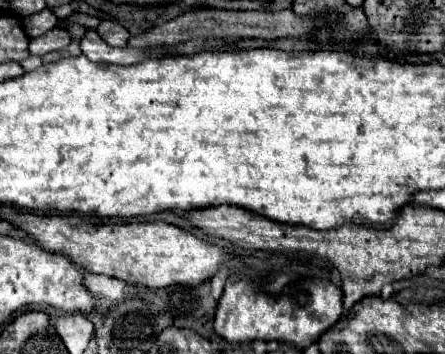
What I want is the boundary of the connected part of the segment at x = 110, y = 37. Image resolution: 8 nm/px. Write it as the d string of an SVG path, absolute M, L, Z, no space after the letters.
M103 20L103 22L97 26L97 32L101 34L101 38L103 38L109 46L117 46L117 48L125 48L125 46L127 46L129 32L127 32L119 22Z

